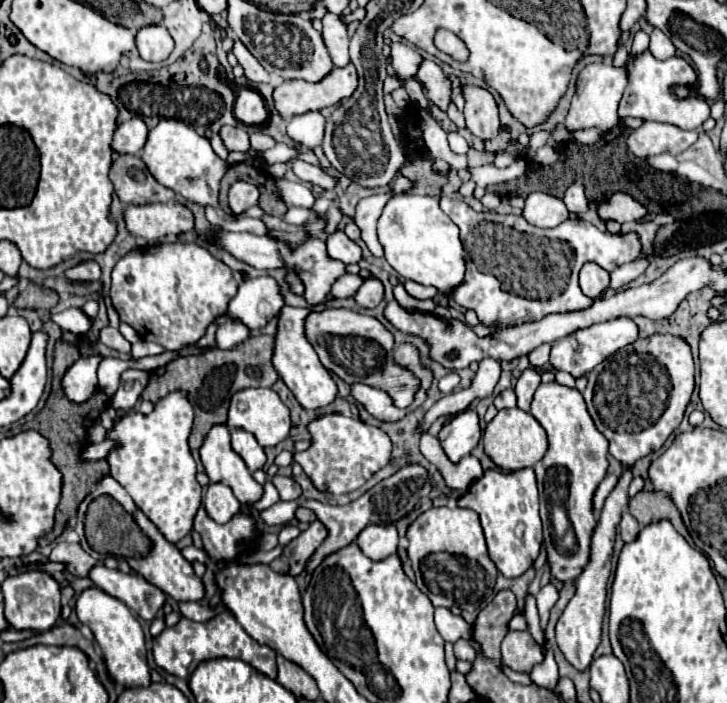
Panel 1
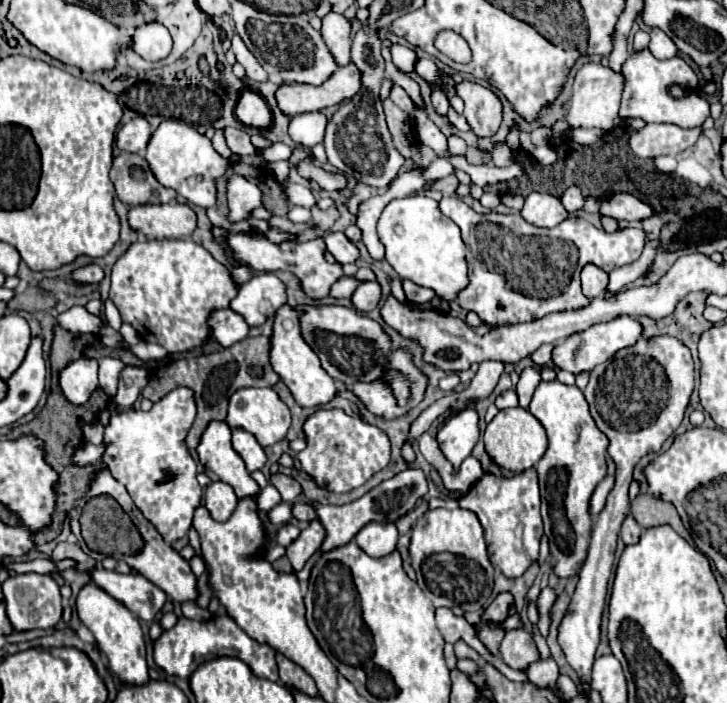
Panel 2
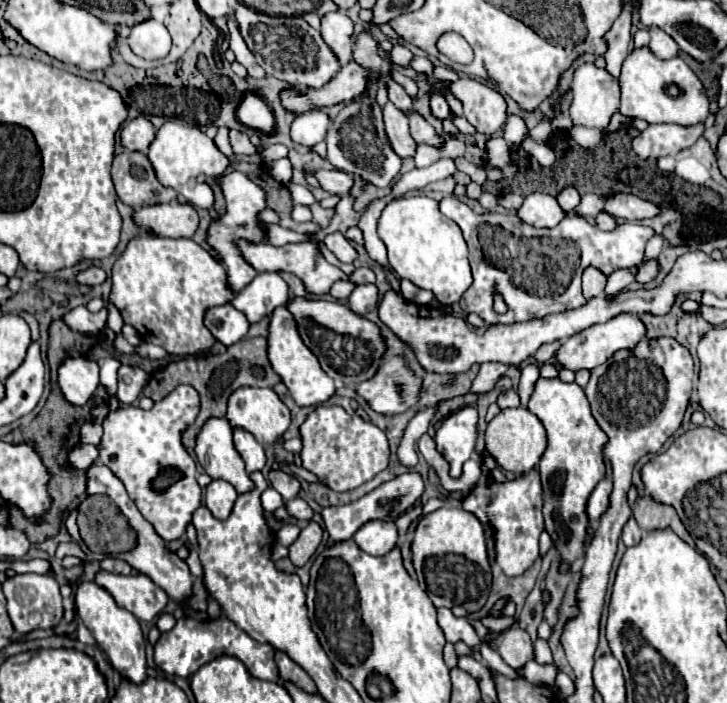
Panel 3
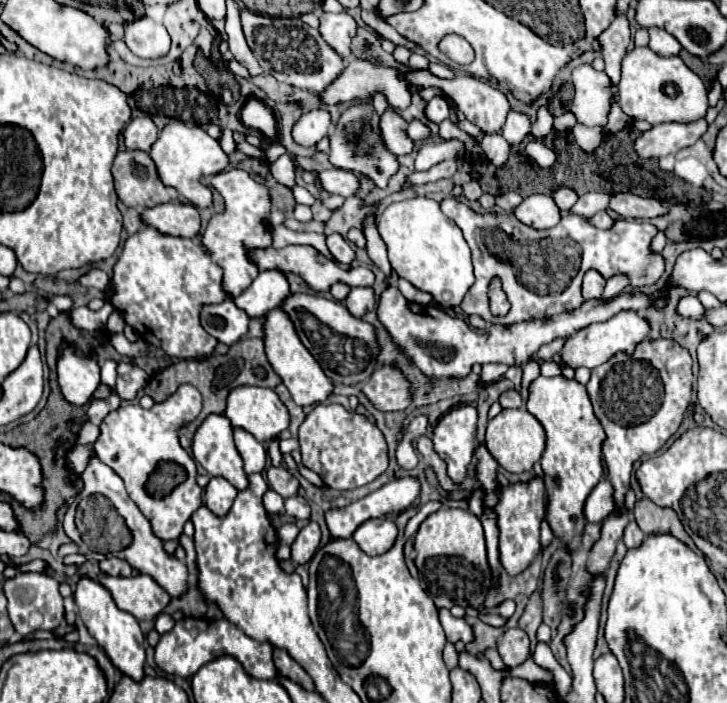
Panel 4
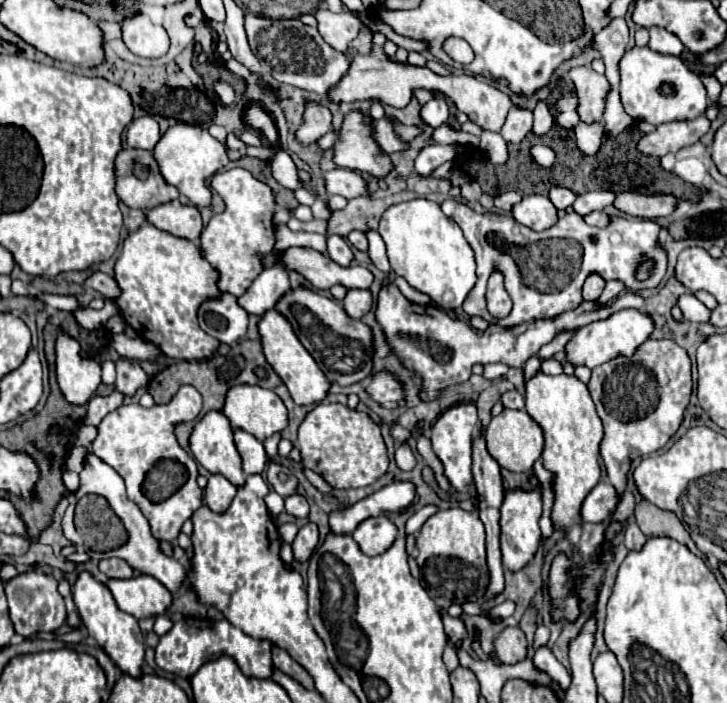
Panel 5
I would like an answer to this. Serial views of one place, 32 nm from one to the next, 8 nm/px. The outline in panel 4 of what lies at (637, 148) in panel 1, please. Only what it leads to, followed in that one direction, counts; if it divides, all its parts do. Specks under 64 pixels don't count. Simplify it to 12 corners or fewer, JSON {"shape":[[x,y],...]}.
{"shape":[[656,124],[634,140],[640,158],[662,158],[706,132],[696,124]]}

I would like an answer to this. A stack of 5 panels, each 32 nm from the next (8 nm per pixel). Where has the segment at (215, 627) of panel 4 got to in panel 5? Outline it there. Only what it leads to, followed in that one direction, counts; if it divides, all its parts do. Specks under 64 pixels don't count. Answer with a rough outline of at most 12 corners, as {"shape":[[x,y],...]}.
{"shape":[[182,618],[160,636],[156,664],[176,676],[224,654],[270,678],[272,644],[228,620]]}

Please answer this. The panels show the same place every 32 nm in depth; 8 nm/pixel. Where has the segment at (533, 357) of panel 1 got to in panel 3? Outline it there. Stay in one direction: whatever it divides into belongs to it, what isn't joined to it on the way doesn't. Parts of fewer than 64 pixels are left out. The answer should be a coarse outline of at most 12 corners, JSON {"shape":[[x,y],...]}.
{"shape":[[558,342],[544,344],[536,350],[534,360],[538,364],[550,362]]}

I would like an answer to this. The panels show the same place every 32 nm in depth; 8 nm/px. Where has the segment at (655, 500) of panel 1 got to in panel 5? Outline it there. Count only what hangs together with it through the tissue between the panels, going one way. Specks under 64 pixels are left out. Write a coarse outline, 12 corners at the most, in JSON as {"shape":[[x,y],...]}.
{"shape":[[636,504],[634,514],[646,536],[692,542],[674,512]]}

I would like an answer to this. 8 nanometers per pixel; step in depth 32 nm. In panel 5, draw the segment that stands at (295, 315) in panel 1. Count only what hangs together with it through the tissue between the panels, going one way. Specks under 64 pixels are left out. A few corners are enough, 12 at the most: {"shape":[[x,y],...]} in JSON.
{"shape":[[278,310],[258,324],[266,360],[300,406],[330,382]]}

